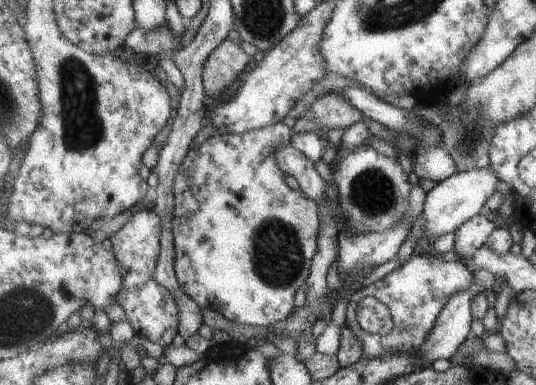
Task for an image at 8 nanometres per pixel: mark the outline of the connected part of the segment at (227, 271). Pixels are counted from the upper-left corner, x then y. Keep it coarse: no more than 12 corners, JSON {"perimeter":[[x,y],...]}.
{"perimeter":[[278,122],[215,134],[175,181],[175,275],[200,307],[286,320],[319,205]]}

